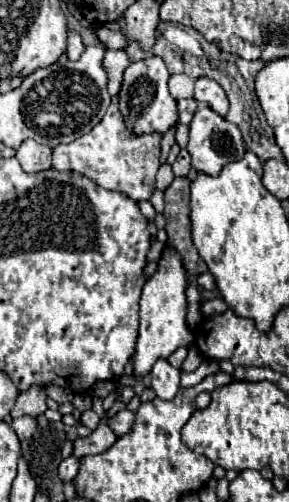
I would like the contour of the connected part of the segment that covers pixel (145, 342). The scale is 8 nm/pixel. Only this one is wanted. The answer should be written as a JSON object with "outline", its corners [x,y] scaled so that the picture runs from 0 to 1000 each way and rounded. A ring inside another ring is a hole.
{"outline":[[[581,494],[547,530],[547,542],[505,558],[484,594],[484,669],[464,705],[464,745],[491,753],[512,749],[540,717],[581,713],[609,693],[657,689],[671,681],[671,669],[644,649],[644,542],[623,510]]]}

